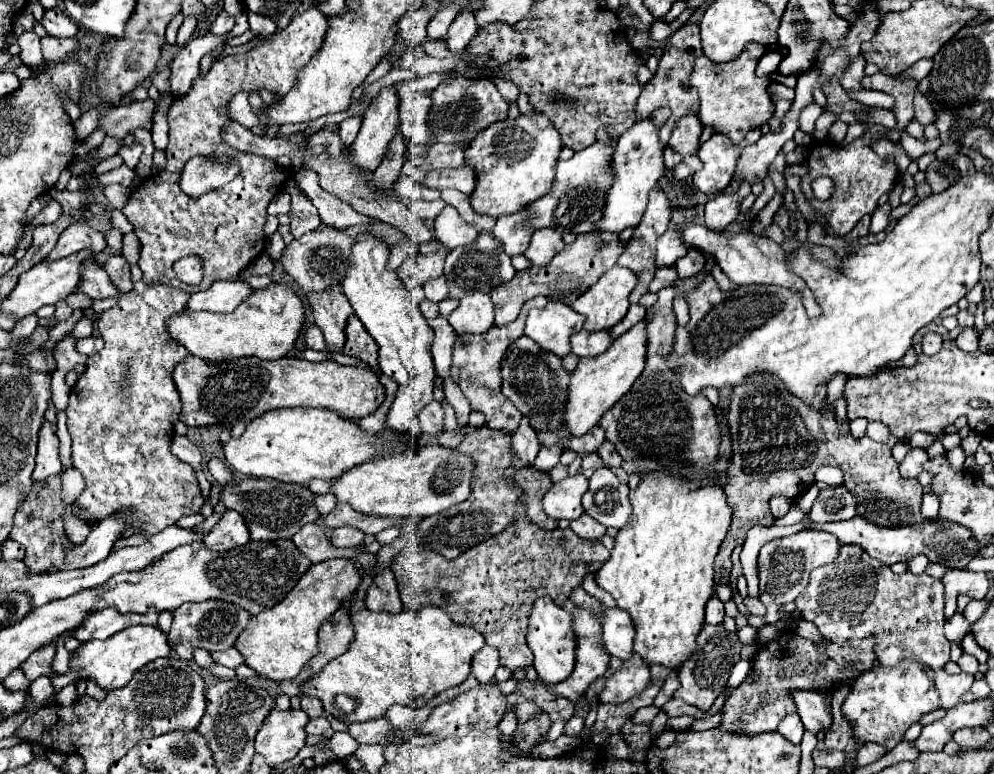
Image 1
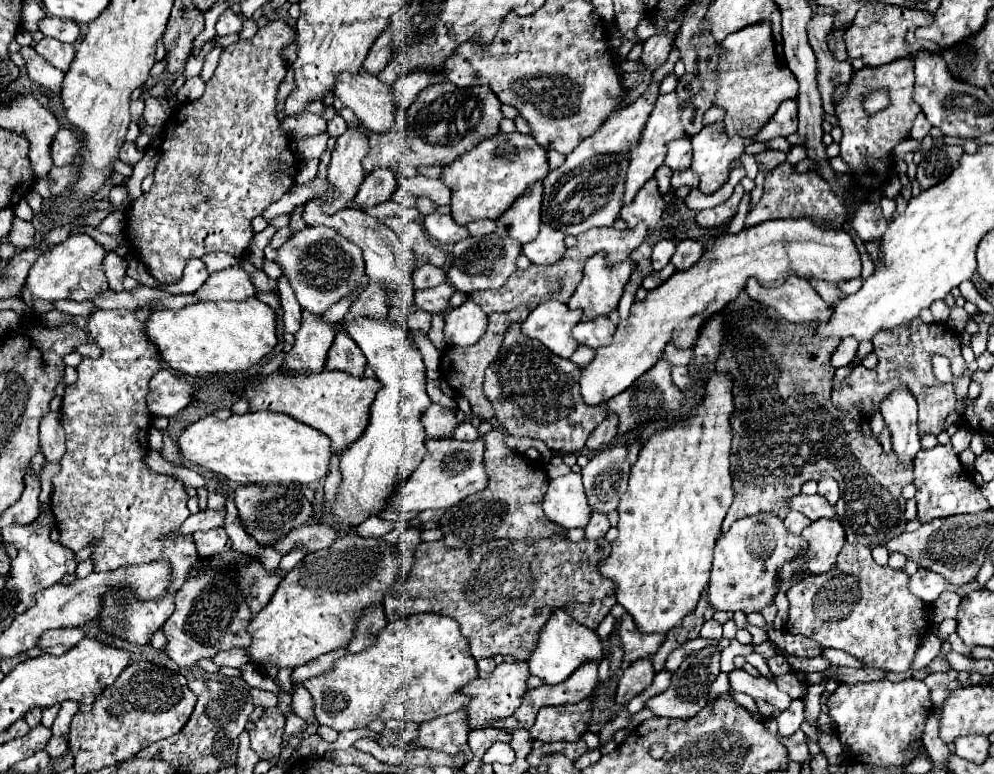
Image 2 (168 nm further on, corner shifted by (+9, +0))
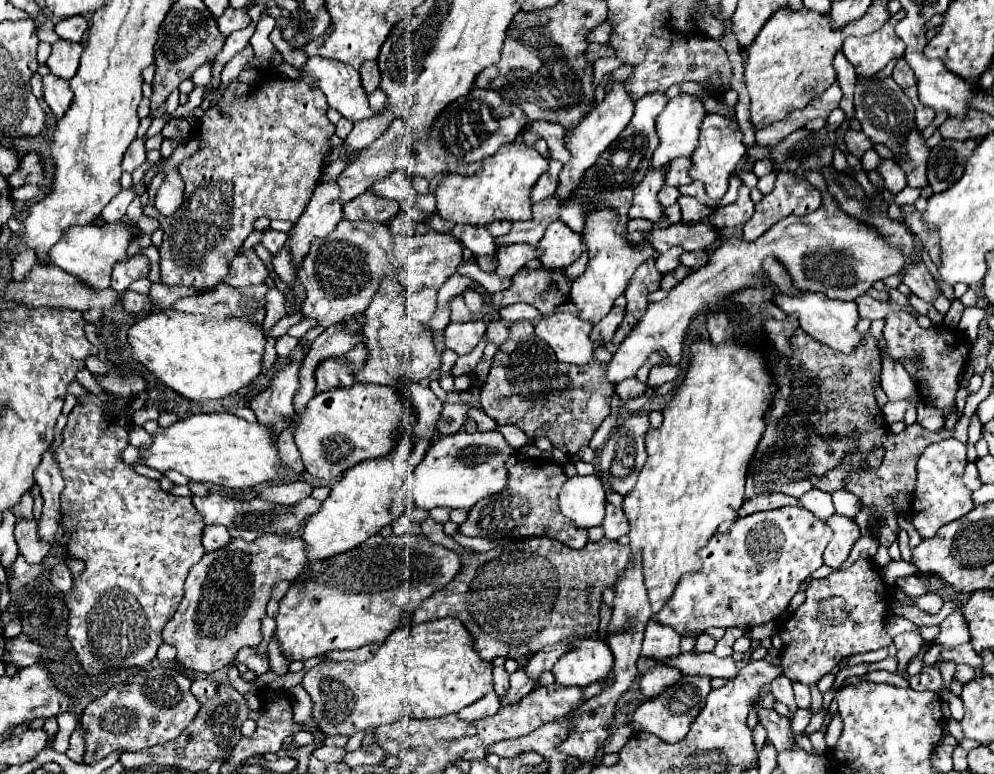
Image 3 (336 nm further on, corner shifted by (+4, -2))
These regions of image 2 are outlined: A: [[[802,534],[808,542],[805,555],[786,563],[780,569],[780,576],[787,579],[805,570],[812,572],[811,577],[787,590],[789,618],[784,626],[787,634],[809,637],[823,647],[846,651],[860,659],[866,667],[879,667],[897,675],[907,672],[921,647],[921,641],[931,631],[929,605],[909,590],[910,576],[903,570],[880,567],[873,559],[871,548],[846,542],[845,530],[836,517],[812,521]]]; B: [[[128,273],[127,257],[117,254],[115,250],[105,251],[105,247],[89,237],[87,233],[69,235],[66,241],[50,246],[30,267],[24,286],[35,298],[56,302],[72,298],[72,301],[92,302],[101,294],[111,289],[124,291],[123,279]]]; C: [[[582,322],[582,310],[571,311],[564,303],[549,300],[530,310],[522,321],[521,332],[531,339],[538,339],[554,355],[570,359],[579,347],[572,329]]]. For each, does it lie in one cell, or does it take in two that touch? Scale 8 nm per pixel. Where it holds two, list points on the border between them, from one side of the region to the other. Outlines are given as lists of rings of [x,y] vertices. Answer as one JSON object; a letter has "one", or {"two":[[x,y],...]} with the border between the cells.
{"A":{"two":[[845,541],[836,556],[833,566],[825,572],[812,575]]},"B":{"two":[[107,251],[102,258],[102,266],[109,288]]},"C":"one"}

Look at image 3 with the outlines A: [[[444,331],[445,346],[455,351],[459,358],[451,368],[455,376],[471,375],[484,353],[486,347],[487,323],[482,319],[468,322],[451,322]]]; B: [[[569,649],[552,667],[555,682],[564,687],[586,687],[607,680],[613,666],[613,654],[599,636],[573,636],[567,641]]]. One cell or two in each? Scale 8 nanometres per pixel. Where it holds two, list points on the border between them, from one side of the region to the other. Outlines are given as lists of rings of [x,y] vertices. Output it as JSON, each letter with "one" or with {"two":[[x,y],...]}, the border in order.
{"A":{"two":[[485,332],[467,354],[459,356]]},"B":"one"}

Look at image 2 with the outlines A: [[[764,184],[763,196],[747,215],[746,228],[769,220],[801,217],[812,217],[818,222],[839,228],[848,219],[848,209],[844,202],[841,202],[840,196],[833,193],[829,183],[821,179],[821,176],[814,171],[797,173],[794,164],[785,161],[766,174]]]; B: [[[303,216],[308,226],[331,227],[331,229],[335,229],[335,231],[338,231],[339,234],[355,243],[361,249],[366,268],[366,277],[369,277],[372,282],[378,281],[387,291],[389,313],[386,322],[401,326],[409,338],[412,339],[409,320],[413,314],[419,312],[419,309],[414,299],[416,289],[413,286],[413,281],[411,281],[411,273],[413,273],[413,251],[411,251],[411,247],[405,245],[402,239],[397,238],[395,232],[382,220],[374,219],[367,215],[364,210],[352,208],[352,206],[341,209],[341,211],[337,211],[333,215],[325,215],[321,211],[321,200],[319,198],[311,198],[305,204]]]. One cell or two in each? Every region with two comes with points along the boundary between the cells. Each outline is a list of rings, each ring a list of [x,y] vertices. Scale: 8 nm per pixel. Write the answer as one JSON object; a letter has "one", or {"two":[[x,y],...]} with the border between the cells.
{"A":"one","B":"one"}

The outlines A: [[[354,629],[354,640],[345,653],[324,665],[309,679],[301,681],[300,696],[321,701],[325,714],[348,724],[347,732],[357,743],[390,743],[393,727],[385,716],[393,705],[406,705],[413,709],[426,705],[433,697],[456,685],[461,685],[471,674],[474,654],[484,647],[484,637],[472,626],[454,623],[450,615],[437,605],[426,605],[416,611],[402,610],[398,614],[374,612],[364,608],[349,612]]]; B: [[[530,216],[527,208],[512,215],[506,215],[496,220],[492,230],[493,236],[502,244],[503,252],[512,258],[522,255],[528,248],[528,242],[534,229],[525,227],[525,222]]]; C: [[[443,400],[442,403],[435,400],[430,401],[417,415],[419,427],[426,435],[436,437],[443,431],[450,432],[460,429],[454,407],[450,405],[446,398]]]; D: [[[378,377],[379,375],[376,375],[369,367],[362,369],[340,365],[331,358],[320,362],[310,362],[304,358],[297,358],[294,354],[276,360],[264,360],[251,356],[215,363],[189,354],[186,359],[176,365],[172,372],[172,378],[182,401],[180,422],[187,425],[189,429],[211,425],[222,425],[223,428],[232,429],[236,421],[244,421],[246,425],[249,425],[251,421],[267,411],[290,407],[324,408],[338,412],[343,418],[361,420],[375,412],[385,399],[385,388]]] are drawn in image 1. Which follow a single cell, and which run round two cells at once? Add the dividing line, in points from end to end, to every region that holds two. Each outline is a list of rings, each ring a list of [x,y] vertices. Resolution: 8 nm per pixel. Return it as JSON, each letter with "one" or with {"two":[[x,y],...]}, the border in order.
{"A":{"two":[[384,717],[366,720],[348,724]]},"B":"one","C":{"two":[[441,403],[442,417],[443,430]]},"D":"one"}

